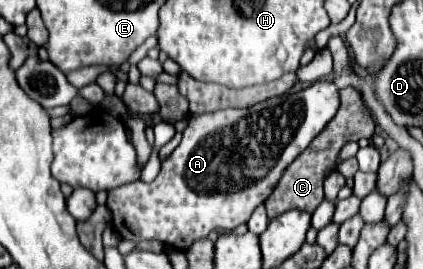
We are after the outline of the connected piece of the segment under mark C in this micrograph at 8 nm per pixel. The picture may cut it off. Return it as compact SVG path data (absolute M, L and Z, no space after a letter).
M345 87L339 91L339 97L341 97L339 113L327 123L323 133L319 133L319 137L315 137L315 141L311 141L311 145L285 169L277 187L267 197L265 209L267 209L269 219L279 217L281 213L285 213L289 209L303 209L307 213L313 213L319 207L319 203L323 201L323 181L333 171L341 147L347 141L359 141L359 139L373 137L373 131L375 131L373 115L367 111L359 91L355 87Z

